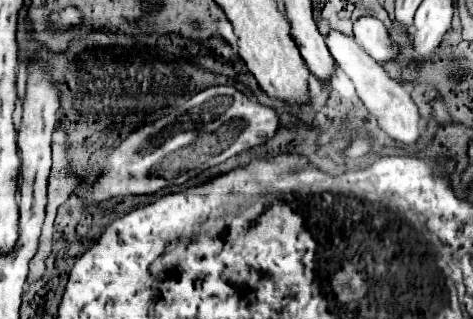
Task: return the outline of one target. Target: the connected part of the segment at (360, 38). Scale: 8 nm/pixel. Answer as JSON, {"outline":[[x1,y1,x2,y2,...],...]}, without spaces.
{"outline":[[370,16,358,18,354,22,354,38,366,50,366,54,372,56,376,62,386,62,388,58,396,56,386,26,376,18]]}

